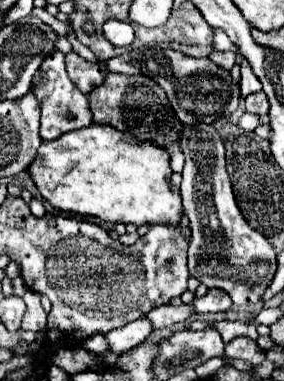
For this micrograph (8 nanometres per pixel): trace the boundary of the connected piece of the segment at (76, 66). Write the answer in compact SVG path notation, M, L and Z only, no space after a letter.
M76 52L66 54L66 70L68 70L70 80L78 86L78 90L82 94L88 94L92 88L102 84L104 76L106 76L106 68L102 64L86 62Z

